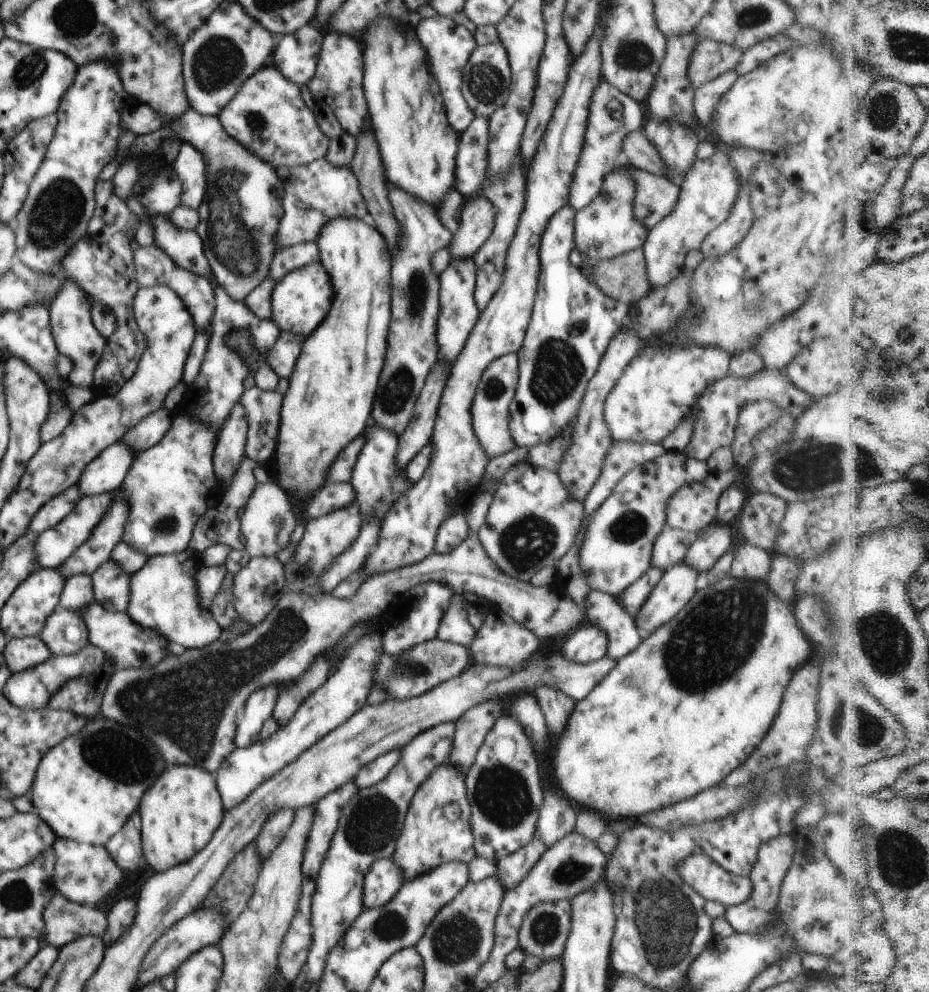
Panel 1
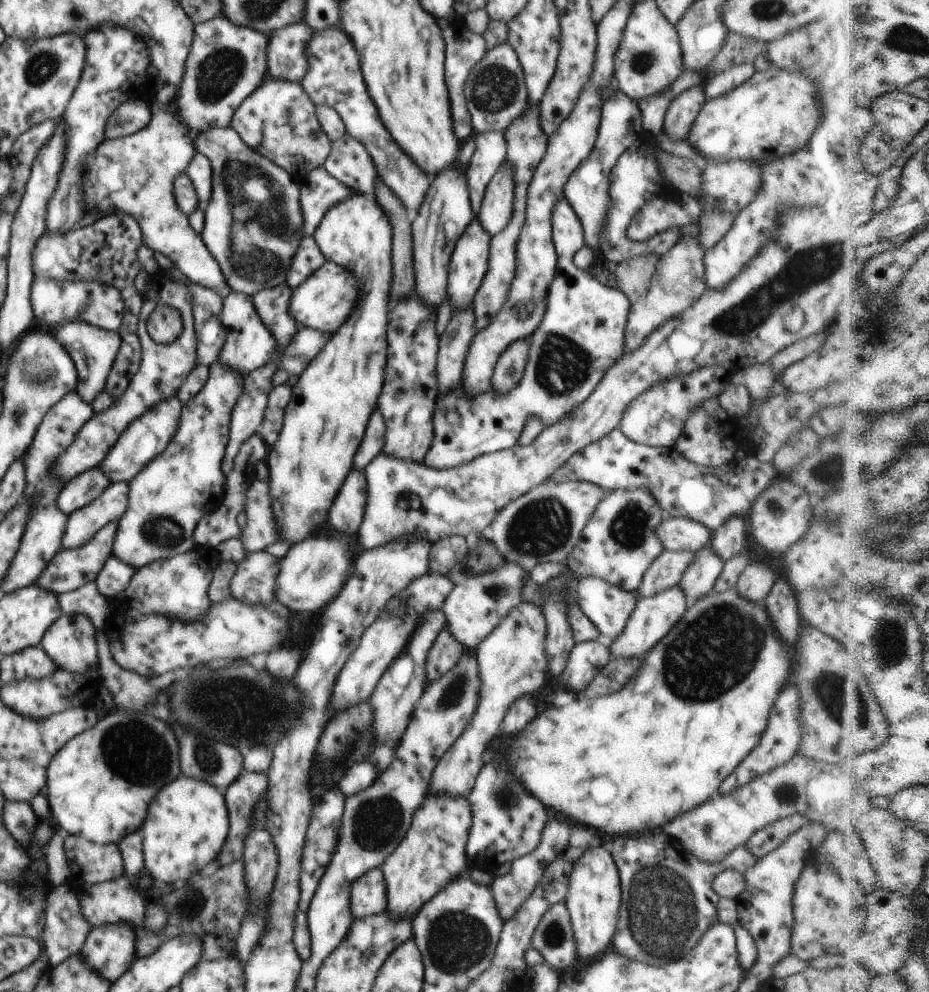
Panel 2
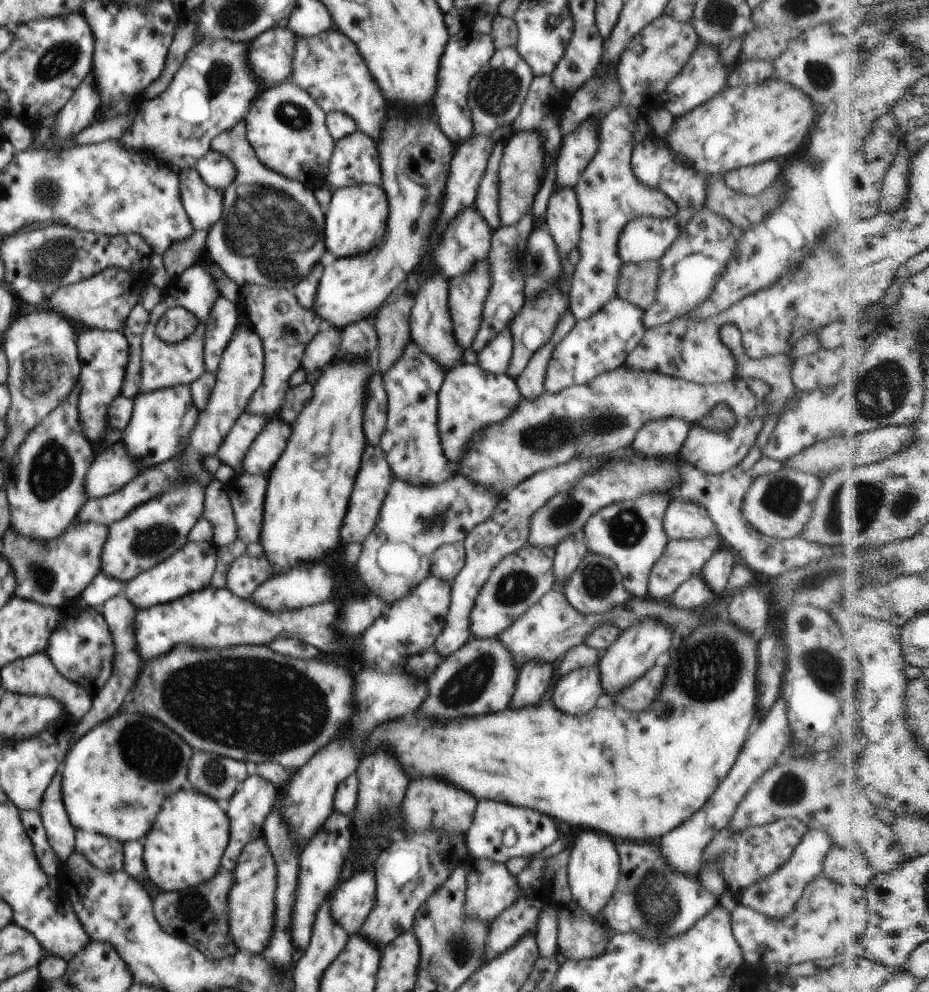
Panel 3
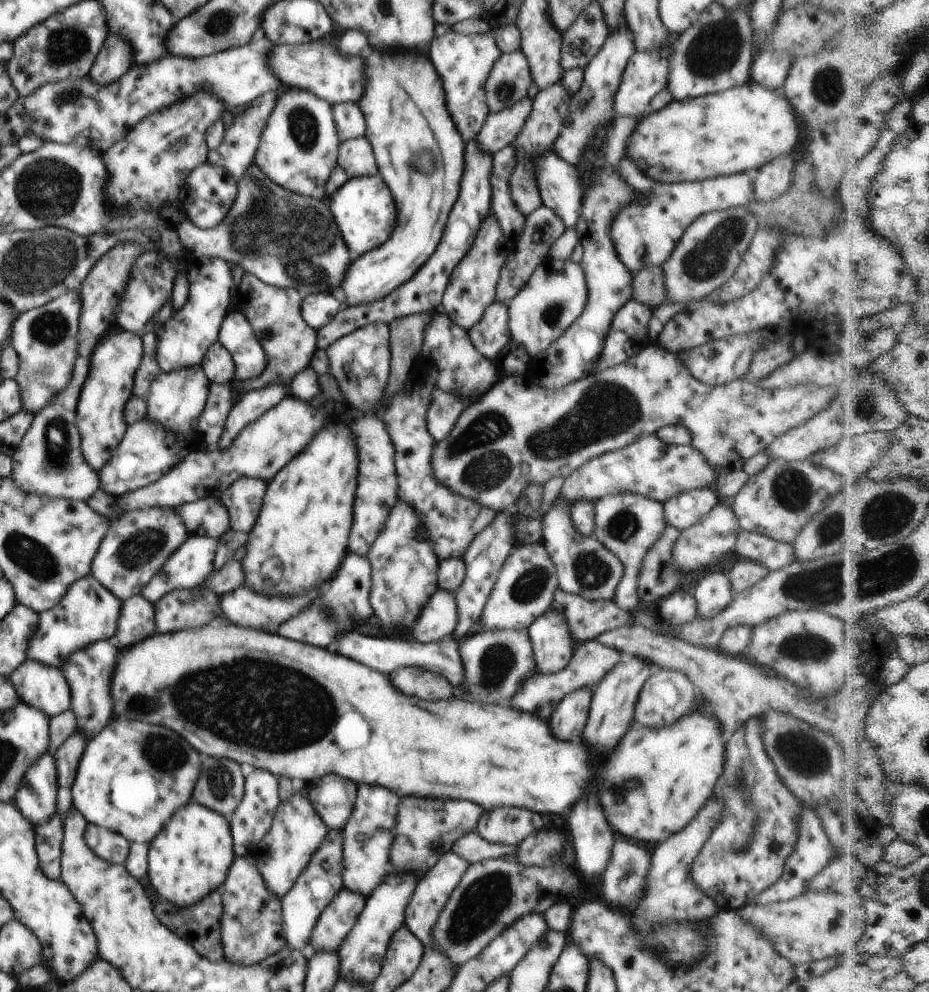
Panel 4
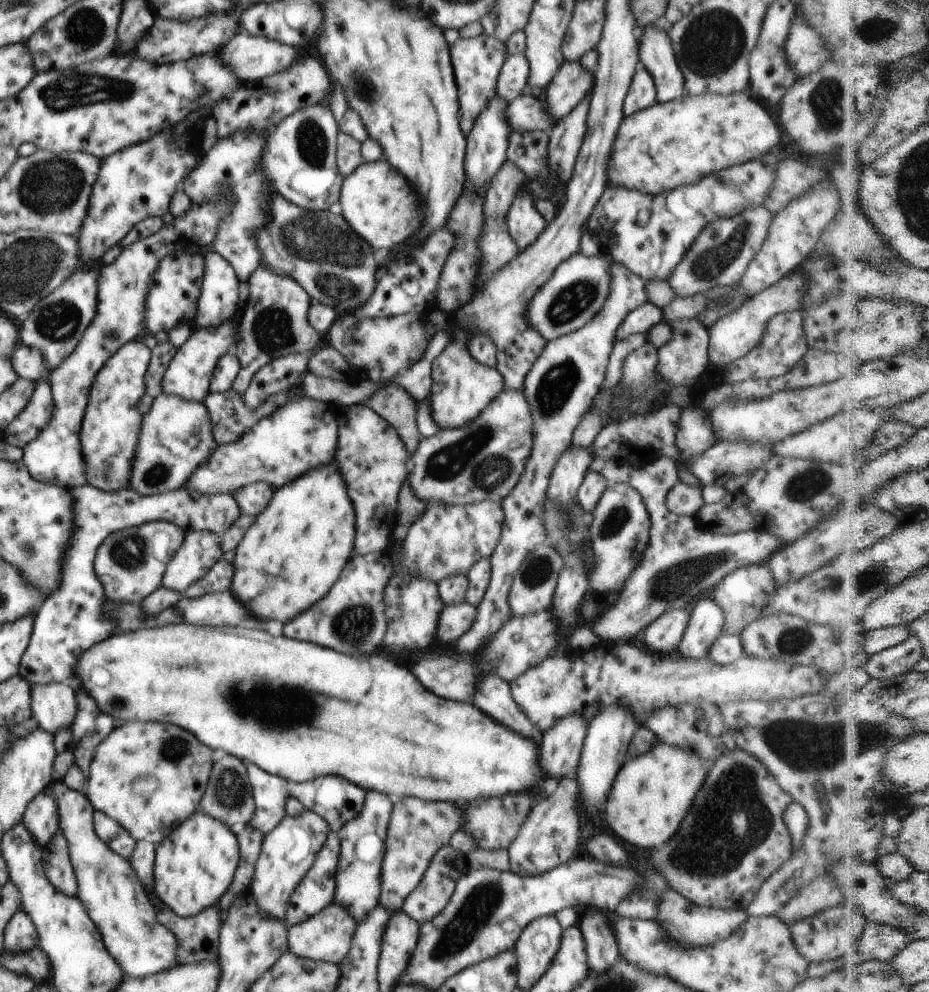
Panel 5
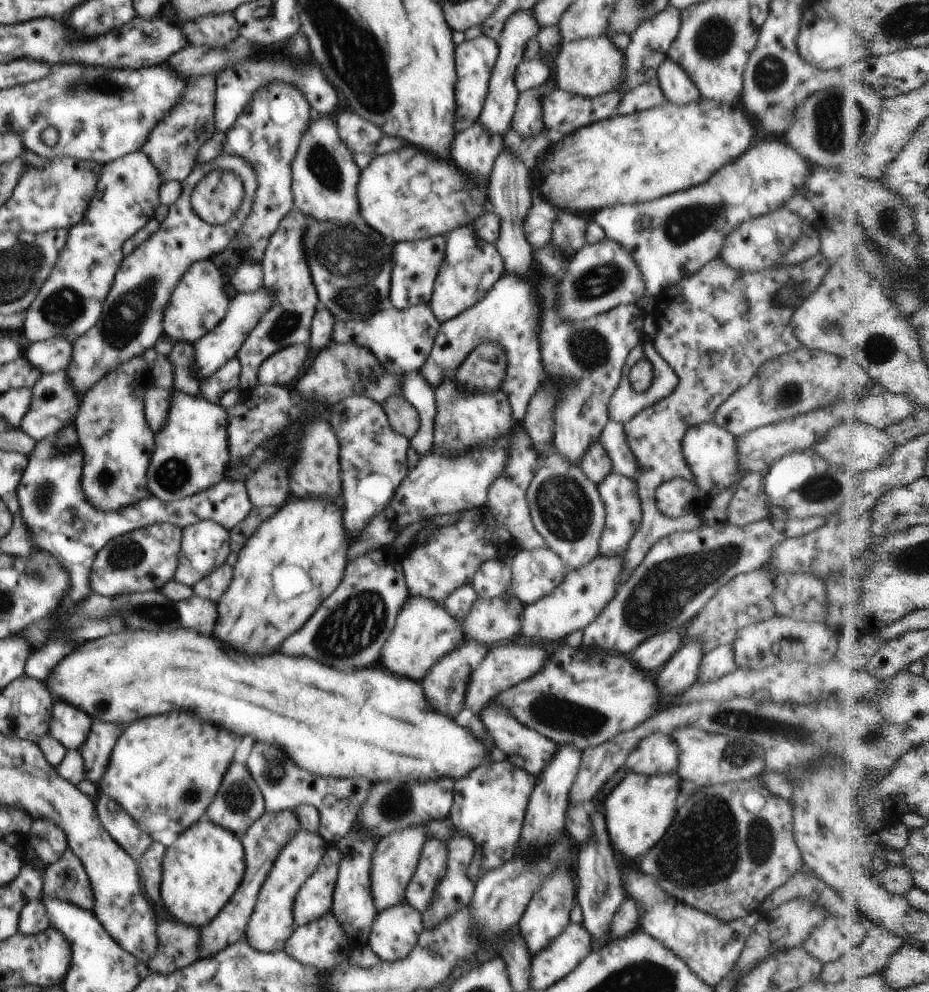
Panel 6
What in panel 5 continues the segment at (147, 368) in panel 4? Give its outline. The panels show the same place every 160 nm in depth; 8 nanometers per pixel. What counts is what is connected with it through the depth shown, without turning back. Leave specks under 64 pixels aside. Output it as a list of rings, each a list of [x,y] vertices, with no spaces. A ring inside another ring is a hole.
[[[169,341],[158,342],[151,350],[151,359],[145,374],[145,392],[150,396],[157,397],[162,393],[162,380],[176,351],[177,348]]]

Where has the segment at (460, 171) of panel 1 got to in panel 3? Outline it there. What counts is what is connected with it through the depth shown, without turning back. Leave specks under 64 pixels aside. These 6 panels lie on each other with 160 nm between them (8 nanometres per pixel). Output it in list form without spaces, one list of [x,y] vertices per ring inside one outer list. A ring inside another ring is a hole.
[[[504,141],[494,144],[494,152],[488,160],[488,168],[484,172],[484,178],[480,180],[480,188],[476,196],[476,208],[490,224],[493,232],[502,227],[498,218],[498,164],[502,158],[502,144]]]

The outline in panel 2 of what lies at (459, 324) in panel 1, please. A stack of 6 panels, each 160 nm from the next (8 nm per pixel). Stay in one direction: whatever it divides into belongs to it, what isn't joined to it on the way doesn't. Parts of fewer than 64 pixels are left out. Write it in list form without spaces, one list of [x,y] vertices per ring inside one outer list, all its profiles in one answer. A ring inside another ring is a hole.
[[[474,222],[464,230],[452,252],[447,291],[454,309],[465,309],[488,272],[491,236]]]

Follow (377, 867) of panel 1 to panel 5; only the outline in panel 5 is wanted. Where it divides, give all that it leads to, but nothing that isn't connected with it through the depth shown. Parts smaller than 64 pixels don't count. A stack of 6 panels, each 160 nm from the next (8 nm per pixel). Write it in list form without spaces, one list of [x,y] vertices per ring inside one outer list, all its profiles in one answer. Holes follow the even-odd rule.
[[[333,902],[303,923],[288,926],[288,952],[308,960],[340,964],[340,960],[344,960],[344,956],[350,950],[350,942],[357,926],[358,923],[349,915],[349,912]]]

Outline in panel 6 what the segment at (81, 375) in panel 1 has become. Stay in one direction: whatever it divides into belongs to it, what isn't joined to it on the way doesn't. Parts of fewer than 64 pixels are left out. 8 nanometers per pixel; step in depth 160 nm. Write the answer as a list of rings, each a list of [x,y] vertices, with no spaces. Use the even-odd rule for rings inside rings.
[[[134,358],[116,370],[116,376],[104,376],[82,398],[80,410],[74,418],[78,428],[78,440],[84,448],[84,466],[81,473],[84,494],[98,510],[116,512],[124,506],[150,498],[146,476],[150,456],[154,452],[154,434],[144,418],[144,398],[154,387],[150,370],[144,358]],[[148,382],[150,386],[128,386]],[[104,384],[104,386],[100,386]]]

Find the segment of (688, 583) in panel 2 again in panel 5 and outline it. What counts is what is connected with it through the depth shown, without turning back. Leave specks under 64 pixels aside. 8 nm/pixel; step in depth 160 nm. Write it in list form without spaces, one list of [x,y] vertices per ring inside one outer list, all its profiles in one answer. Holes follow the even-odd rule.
[[[686,609],[666,611],[660,618],[649,624],[641,633],[638,644],[648,646],[656,654],[675,654],[689,623]]]

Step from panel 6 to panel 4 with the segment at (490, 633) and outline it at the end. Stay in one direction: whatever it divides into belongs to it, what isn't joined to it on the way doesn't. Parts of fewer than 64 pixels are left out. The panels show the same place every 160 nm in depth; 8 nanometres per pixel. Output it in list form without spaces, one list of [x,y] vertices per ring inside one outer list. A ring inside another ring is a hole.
[[[438,588],[425,606],[412,628],[412,638],[418,642],[435,643],[455,632],[458,611],[454,594]]]

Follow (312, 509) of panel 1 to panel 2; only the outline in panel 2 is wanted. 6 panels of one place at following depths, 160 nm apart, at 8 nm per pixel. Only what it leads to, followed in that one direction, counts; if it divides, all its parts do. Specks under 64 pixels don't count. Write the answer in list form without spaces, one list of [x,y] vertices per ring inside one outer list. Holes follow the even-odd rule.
[[[352,470],[330,508],[330,526],[338,532],[359,531],[367,503],[367,480],[362,470]]]

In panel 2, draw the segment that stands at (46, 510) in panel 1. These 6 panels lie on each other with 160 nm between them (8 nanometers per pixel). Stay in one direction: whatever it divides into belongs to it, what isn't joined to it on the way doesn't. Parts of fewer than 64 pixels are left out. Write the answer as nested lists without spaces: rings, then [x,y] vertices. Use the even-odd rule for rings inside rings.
[[[100,467],[82,472],[75,476],[61,490],[57,498],[59,509],[66,514],[80,510],[82,506],[90,504],[99,497],[110,485],[110,478]]]

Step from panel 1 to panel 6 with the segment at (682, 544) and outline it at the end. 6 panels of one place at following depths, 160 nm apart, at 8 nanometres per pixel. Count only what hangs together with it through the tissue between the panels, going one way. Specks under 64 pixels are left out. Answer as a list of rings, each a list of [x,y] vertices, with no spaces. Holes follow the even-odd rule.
[[[684,478],[668,480],[656,490],[656,507],[670,518],[687,514],[702,516],[710,504],[711,498],[706,497],[695,482]]]

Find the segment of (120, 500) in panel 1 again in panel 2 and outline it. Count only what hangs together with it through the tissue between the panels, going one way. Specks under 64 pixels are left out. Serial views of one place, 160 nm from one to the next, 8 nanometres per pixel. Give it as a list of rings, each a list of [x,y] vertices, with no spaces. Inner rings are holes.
[[[111,522],[101,528],[84,546],[69,549],[61,548],[32,585],[58,596],[62,593],[75,591],[86,583],[95,581],[105,562],[112,556],[116,530],[116,522]]]

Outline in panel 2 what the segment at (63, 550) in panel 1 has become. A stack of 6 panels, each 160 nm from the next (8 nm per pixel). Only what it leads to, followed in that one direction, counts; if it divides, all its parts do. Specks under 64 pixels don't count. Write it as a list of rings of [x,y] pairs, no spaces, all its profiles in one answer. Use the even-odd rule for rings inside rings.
[[[129,481],[112,484],[90,504],[70,514],[62,539],[62,549],[84,546],[108,522],[118,522],[126,512]]]

